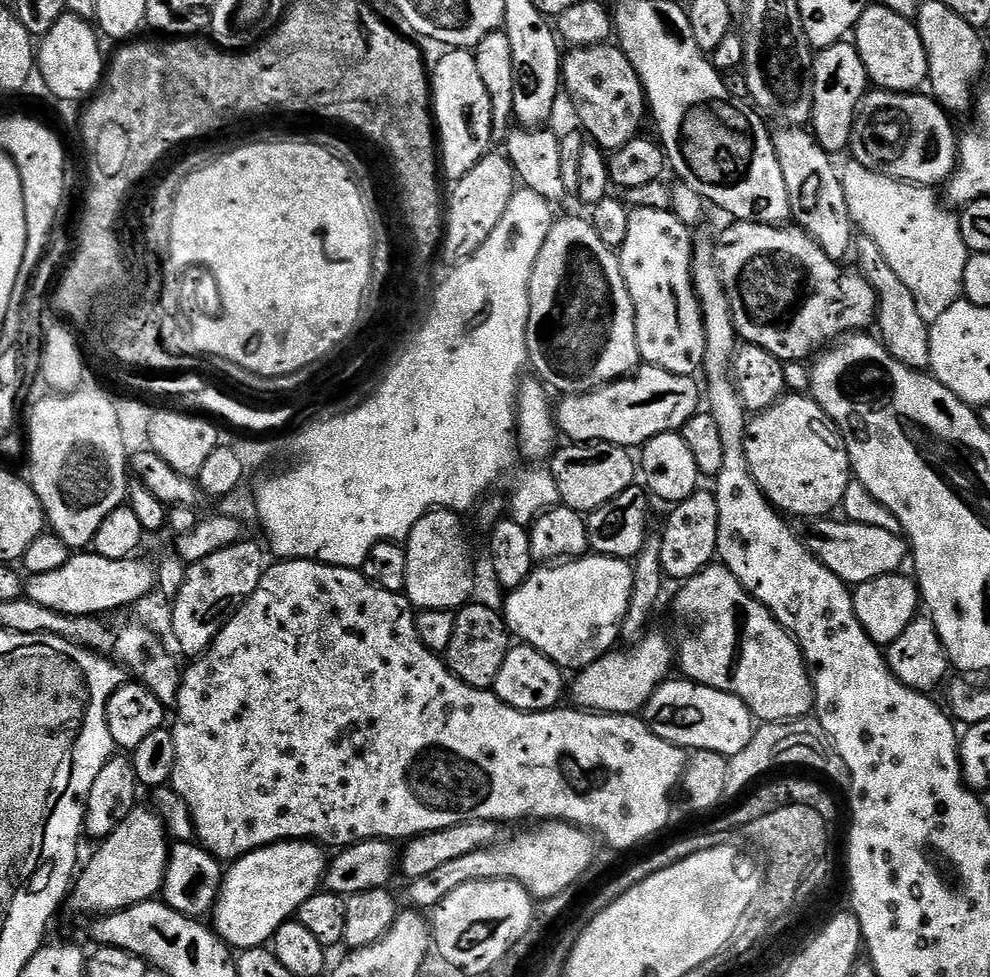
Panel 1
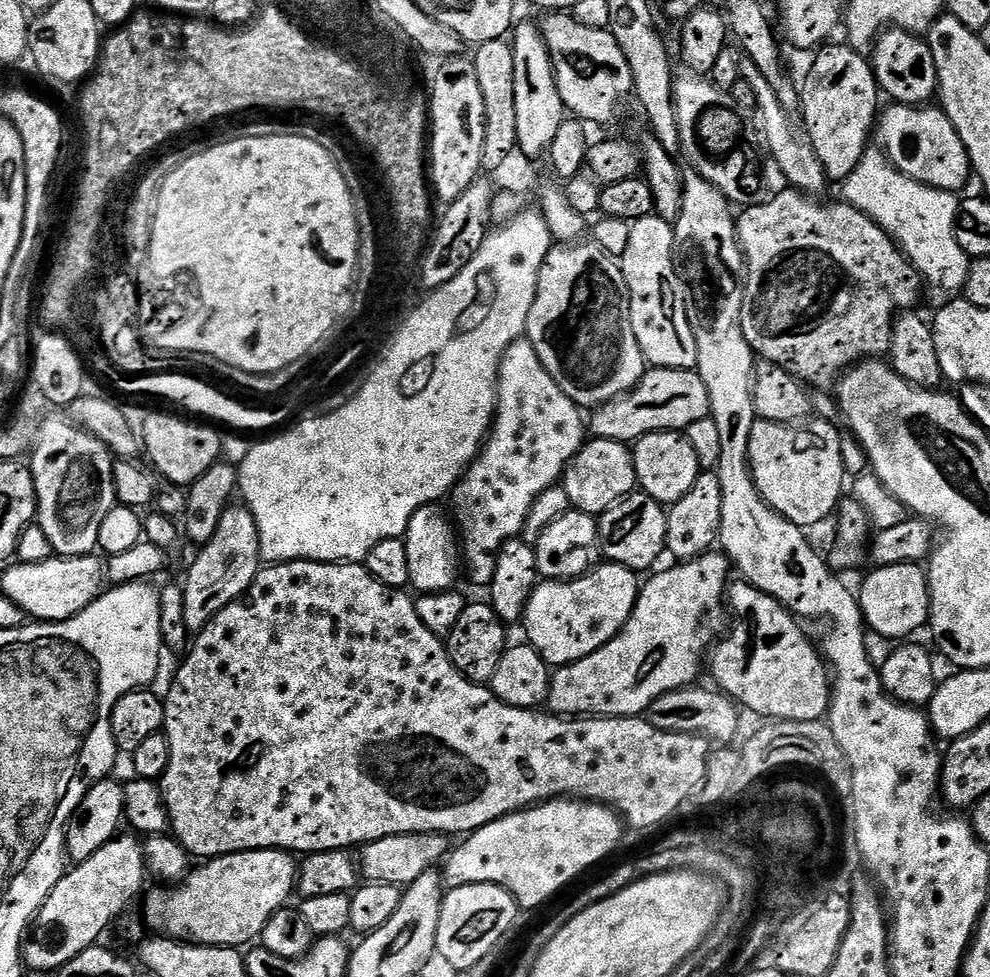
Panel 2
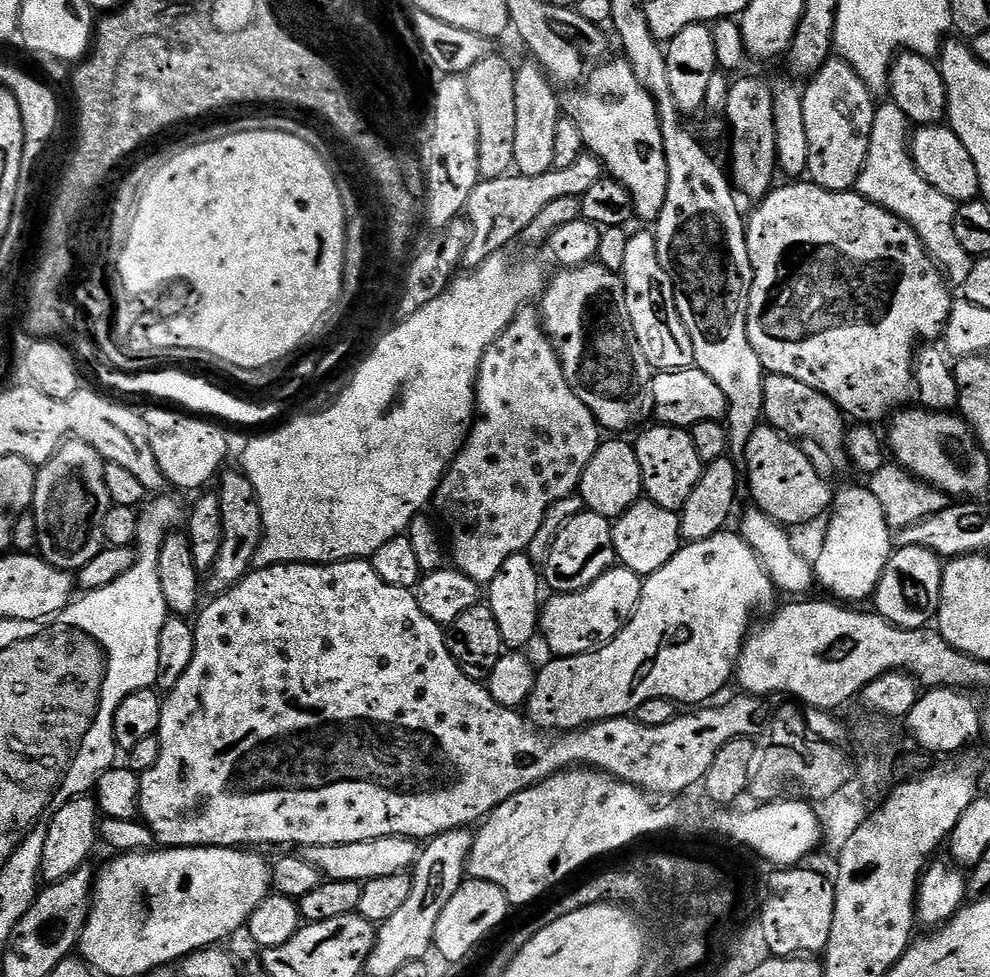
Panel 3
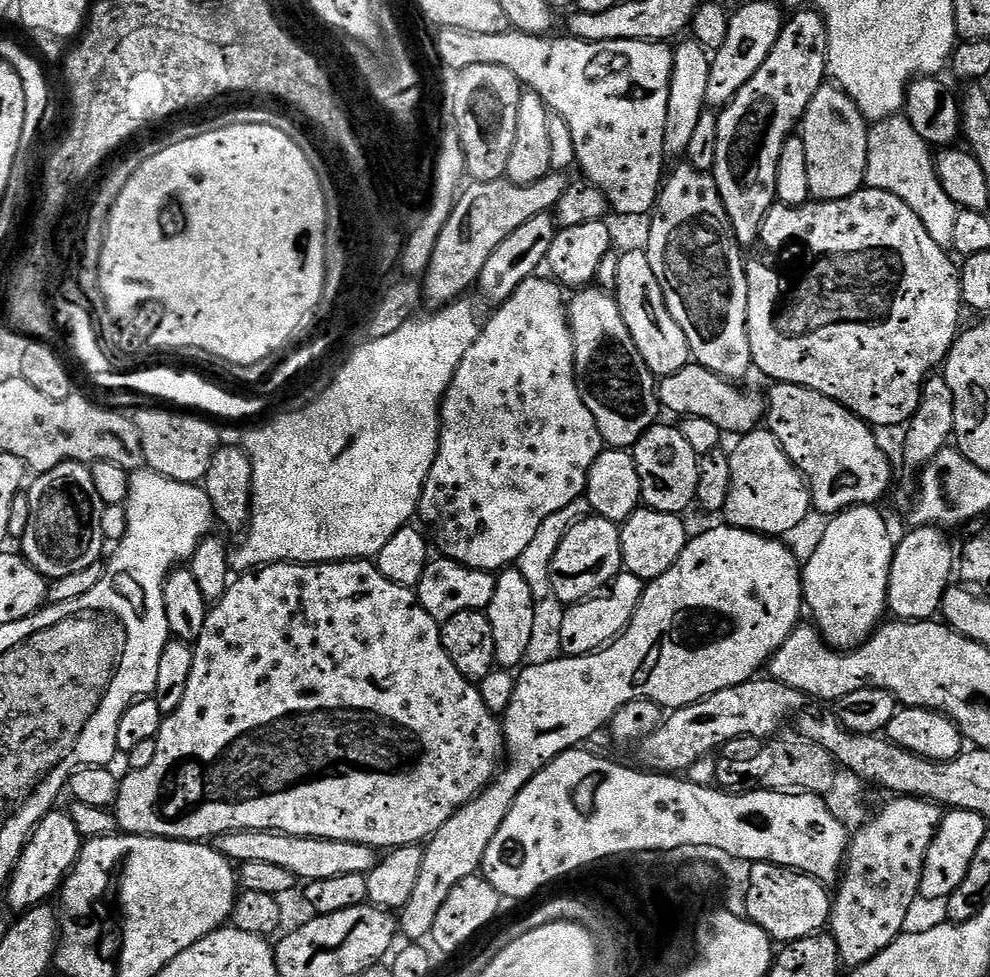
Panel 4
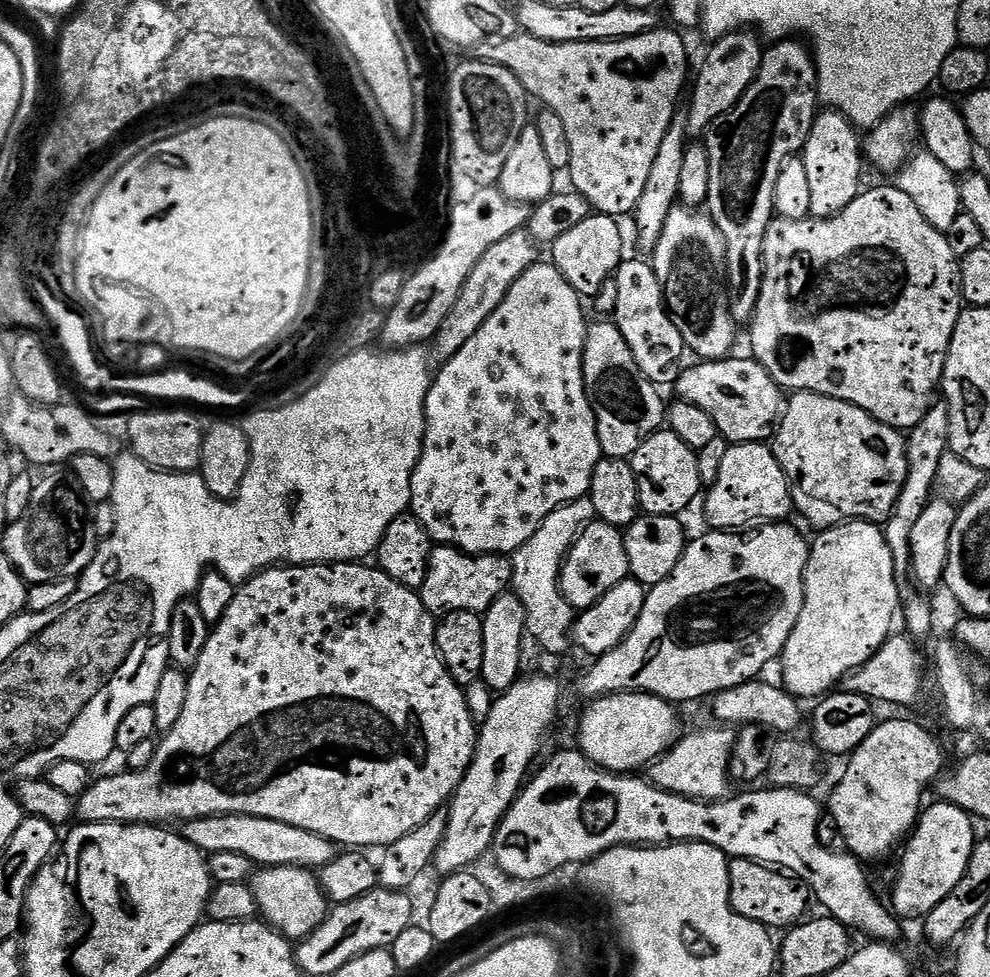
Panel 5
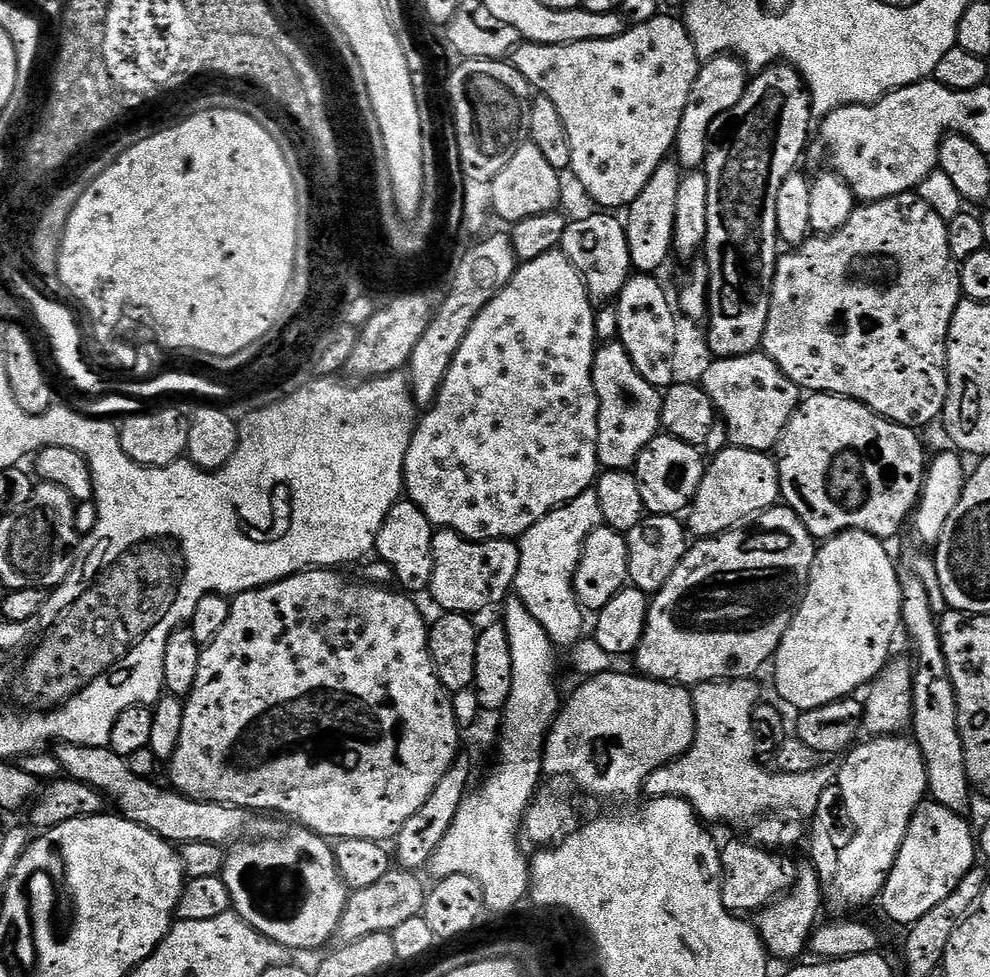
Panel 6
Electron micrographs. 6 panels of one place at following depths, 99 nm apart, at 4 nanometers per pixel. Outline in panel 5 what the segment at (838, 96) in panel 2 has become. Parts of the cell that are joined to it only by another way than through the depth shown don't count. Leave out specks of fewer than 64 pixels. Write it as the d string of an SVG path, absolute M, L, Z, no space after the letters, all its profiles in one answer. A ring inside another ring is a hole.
M824 110L817 115L804 143L802 159L806 166L806 179L810 182L810 210L815 219L825 220L837 216L860 195L860 175L866 169L862 136L856 125L849 122L842 113Z

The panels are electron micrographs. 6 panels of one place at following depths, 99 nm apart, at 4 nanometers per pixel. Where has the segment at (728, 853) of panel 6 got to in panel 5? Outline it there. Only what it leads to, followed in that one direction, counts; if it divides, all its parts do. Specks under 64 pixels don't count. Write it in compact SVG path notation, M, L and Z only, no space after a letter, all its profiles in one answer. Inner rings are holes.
M733 859L728 866L728 877L732 908L742 914L742 918L763 924L769 930L787 930L809 915L808 903L811 905L814 897L808 889L808 883L799 880L797 876L760 864L757 860Z

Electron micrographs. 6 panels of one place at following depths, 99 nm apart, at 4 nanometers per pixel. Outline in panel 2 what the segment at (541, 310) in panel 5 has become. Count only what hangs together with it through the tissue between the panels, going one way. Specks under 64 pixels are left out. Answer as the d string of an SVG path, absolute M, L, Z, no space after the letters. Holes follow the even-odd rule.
M527 338L515 340L500 363L496 379L496 415L488 439L450 493L450 512L462 541L462 560L474 583L491 585L500 548L507 540L517 539L527 529L534 502L541 499L546 490L563 481L568 463L580 453L585 443L586 416L580 405L565 394L554 378L550 378L550 370L542 366L542 358L538 358L538 350L534 350L530 341Z

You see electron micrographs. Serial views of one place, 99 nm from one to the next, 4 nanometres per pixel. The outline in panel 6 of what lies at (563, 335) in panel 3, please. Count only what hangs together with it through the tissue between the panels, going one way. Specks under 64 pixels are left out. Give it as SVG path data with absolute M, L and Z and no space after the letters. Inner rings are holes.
M605 343L597 347L592 363L592 381L598 398L598 458L601 469L631 469L642 450L661 431L661 389L650 386L634 366L623 344Z

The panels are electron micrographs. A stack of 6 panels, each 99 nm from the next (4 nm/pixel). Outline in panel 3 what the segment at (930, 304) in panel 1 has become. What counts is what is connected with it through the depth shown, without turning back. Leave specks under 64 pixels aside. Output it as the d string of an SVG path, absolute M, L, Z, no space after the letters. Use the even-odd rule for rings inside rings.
M893 102L881 103L874 114L874 126L870 130L870 150L862 166L858 191L870 202L905 220L914 229L949 285L964 285L966 277L970 275L974 257L962 250L954 235L954 218L958 206L950 198L946 198L942 190L934 190L934 186L930 186L930 182L922 178L918 166L912 161L910 121Z

